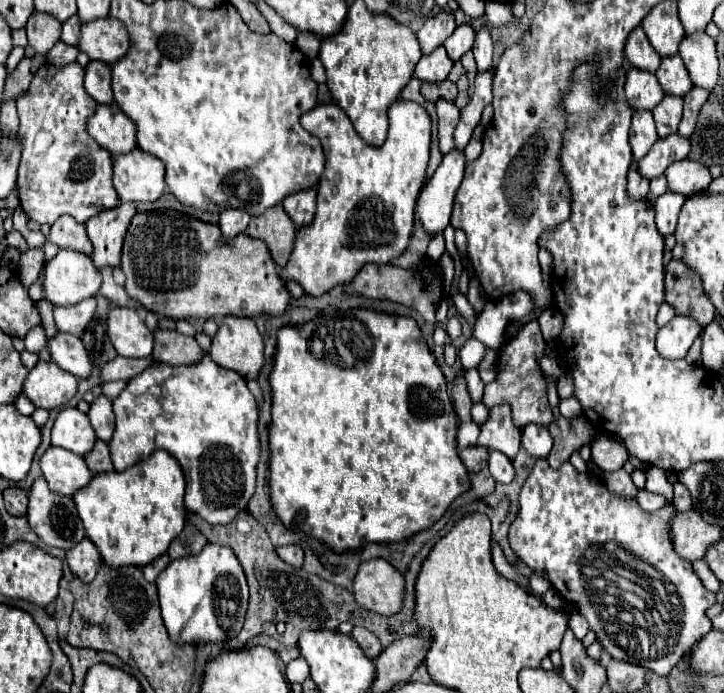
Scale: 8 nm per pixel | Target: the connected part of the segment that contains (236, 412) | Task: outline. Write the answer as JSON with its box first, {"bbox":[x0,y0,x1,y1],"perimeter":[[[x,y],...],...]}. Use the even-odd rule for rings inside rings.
{"bbox":[108,355,260,525],"perimeter":[[[208,355],[192,367],[170,367],[170,365],[164,365],[164,363],[154,363],[152,367],[144,369],[138,377],[130,379],[126,389],[112,403],[114,403],[114,413],[116,413],[116,431],[114,431],[114,437],[108,445],[110,445],[110,455],[112,455],[112,463],[114,463],[116,471],[124,471],[130,465],[136,465],[138,461],[150,457],[150,453],[154,453],[156,449],[164,449],[164,451],[168,451],[170,455],[176,457],[176,461],[180,463],[180,467],[184,471],[184,477],[186,477],[186,509],[190,513],[202,517],[204,521],[208,521],[212,525],[226,525],[226,523],[234,521],[234,517],[238,513],[246,511],[248,501],[250,501],[250,497],[254,495],[254,489],[256,489],[256,467],[258,467],[258,459],[260,459],[260,437],[258,437],[258,405],[256,405],[254,395],[246,387],[246,379],[242,375],[238,375],[230,369],[222,369]]]}

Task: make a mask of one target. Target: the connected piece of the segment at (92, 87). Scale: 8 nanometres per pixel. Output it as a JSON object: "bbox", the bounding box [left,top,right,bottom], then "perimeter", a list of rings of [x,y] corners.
{"bbox":[84,61,114,103],"perimeter":[[[90,61],[86,65],[84,89],[98,103],[112,103],[114,97],[112,97],[112,71],[110,71],[110,67],[102,61]]]}

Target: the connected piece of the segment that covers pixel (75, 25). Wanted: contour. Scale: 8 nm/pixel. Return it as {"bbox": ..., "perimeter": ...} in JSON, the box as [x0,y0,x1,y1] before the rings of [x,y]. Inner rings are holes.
{"bbox":[62,17,82,47],"perimeter":[[[70,17],[70,19],[66,19],[64,23],[62,23],[62,41],[64,43],[68,43],[68,45],[72,45],[72,47],[78,47],[78,29],[80,29],[80,25],[82,25],[82,21],[80,21],[80,17]]]}

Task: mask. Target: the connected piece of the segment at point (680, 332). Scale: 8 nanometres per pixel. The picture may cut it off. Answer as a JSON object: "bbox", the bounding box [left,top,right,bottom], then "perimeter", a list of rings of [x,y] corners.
{"bbox":[656,315,702,359],"perimeter":[[[676,315],[670,323],[658,329],[656,349],[666,359],[684,359],[702,327],[692,317]]]}

